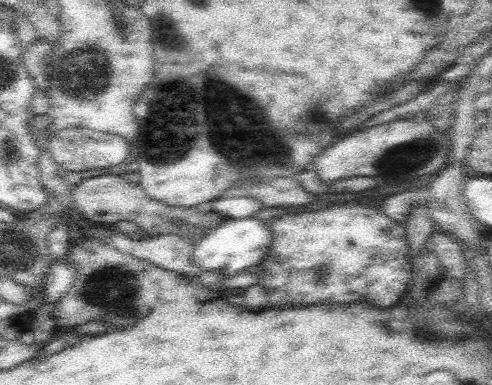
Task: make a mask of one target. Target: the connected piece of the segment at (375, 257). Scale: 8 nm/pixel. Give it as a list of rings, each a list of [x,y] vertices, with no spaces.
[[[334,204],[317,212],[283,214],[273,218],[270,227],[272,243],[258,264],[261,269],[259,283],[268,294],[269,307],[340,305],[367,301],[378,309],[389,308],[404,294],[412,277],[404,228],[381,210],[359,204]]]

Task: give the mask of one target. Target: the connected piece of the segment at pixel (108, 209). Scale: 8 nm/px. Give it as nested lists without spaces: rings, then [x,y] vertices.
[[[116,174],[89,177],[78,182],[72,190],[72,206],[93,225],[112,228],[116,222],[129,221],[136,226],[137,235],[179,234],[190,238],[193,245],[198,244],[203,236],[217,228],[225,219],[218,212],[203,212],[203,206],[185,208],[155,201],[136,182]]]

